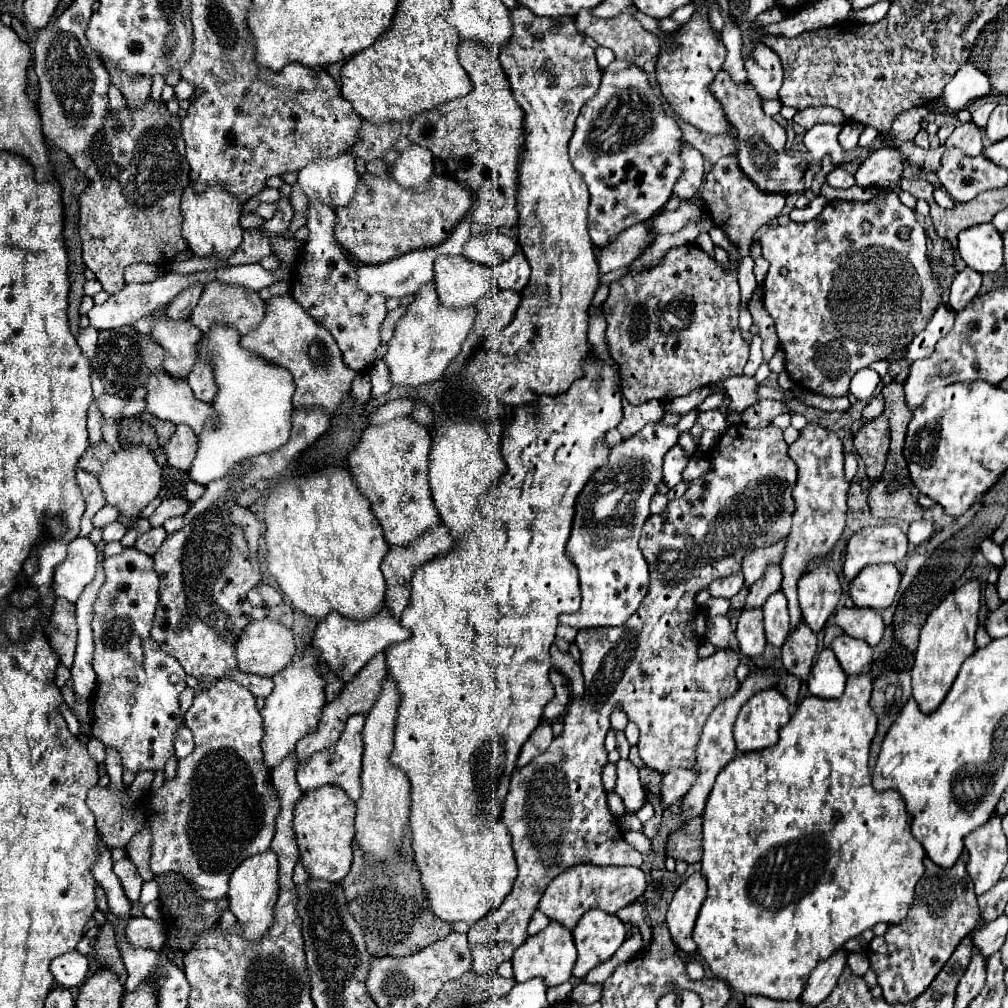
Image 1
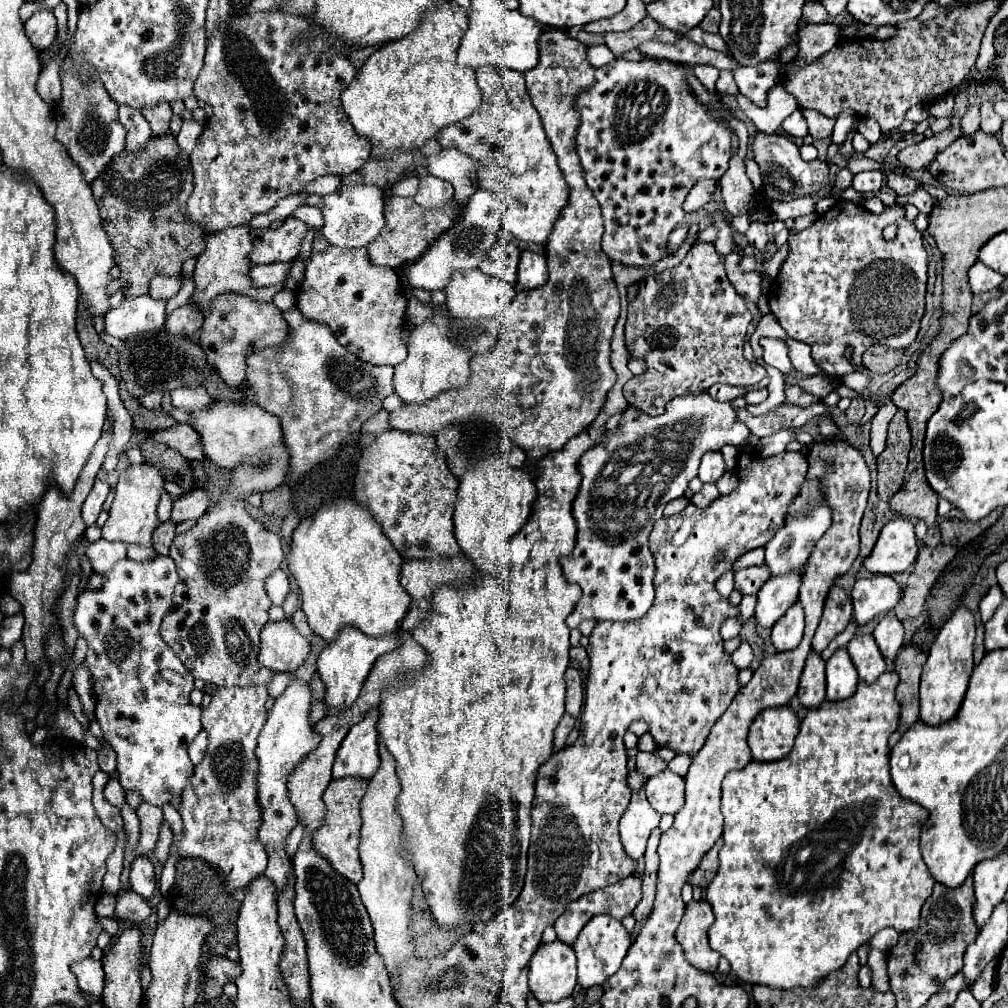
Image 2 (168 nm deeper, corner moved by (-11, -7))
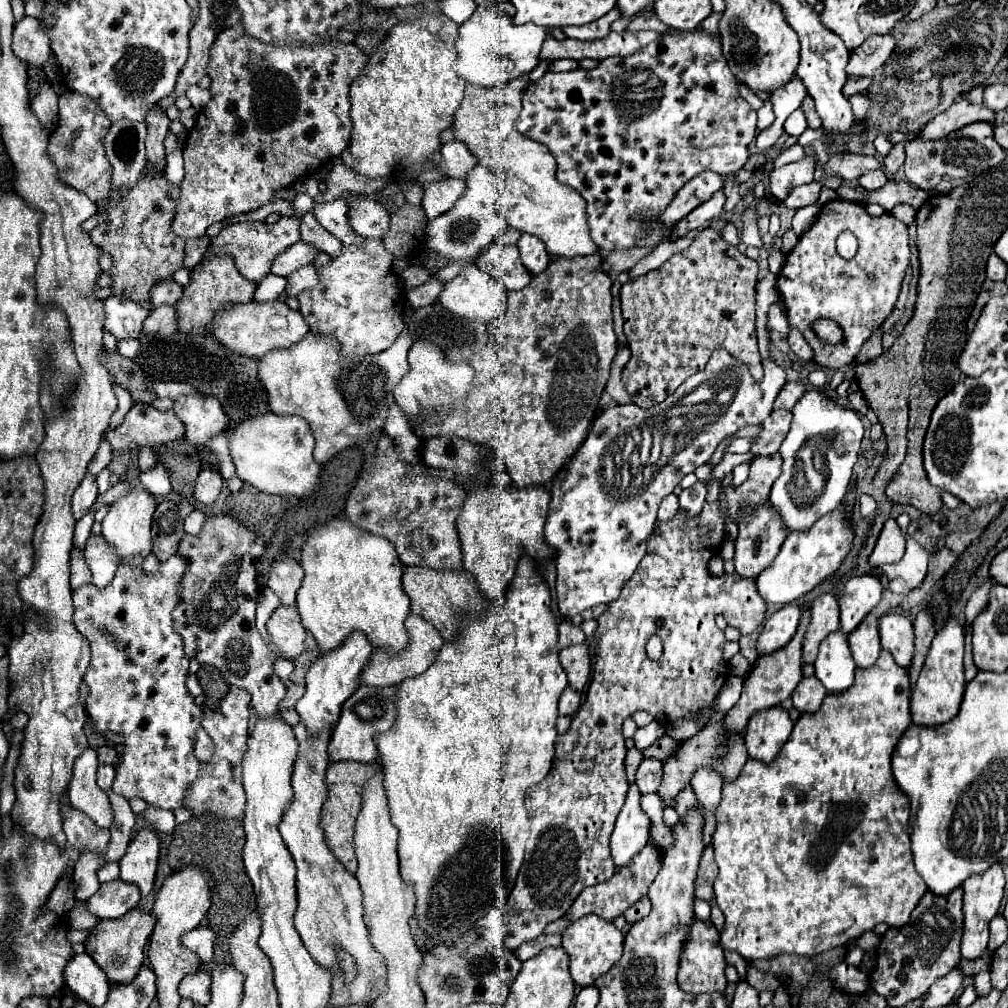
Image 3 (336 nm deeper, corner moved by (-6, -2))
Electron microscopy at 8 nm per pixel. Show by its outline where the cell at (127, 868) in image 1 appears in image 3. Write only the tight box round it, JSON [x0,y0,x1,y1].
[119,829,159,895]

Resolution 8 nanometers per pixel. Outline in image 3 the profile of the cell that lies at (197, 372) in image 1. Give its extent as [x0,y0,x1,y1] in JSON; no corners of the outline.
[207,301,309,357]

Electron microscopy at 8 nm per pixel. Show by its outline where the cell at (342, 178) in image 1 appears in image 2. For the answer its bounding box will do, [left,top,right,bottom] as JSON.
[318,186,384,248]

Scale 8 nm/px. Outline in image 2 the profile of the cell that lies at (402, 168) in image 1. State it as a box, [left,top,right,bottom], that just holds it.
[414,174,454,208]

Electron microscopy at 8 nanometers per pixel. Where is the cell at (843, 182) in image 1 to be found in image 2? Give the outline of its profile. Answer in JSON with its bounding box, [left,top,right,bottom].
[852,170,882,194]

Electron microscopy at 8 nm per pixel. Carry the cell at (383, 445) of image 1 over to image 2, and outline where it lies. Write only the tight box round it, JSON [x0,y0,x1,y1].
[354,430,462,558]

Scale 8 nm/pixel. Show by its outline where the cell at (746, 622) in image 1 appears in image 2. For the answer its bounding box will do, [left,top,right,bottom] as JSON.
[756,568,804,628]

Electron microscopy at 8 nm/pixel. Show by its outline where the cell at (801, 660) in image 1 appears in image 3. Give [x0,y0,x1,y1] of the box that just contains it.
[791,675,827,713]

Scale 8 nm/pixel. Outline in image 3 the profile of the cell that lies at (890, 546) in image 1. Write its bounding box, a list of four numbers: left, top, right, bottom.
[869,519,905,567]

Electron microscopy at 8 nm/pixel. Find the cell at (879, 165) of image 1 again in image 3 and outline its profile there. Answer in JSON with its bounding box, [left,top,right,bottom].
[921,99,995,141]

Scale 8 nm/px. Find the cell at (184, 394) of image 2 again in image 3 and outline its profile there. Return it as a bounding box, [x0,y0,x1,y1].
[173,395,229,449]

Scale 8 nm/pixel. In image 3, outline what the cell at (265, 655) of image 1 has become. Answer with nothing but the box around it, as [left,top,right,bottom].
[267,605,305,659]

